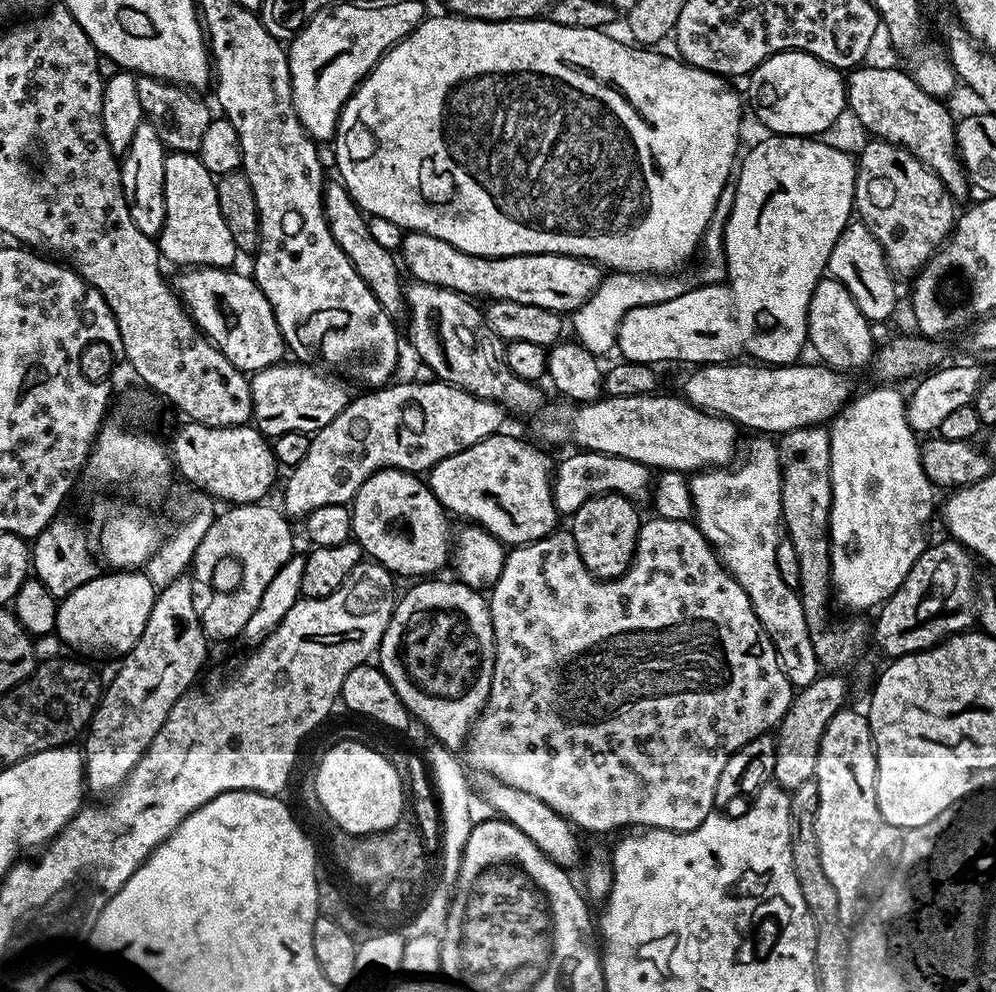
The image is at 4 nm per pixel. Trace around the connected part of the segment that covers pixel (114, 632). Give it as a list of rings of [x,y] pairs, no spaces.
[[[139,569],[114,570],[98,574],[70,595],[63,597],[56,609],[57,637],[72,646],[88,648],[121,657],[128,653],[141,637],[156,601],[157,585]]]

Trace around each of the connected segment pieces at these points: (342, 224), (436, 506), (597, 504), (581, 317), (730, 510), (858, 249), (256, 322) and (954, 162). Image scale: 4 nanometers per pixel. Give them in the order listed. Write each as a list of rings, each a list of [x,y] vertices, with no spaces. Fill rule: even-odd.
[[[329,179],[324,185],[324,217],[328,219],[330,234],[334,234],[334,242],[350,258],[354,270],[370,286],[374,298],[386,310],[386,314],[393,318],[403,317],[406,312],[406,284],[400,281],[402,268],[394,255],[393,249],[382,246],[370,234],[368,216],[354,202],[354,198],[348,193],[348,188],[339,179]],[[397,264],[397,265],[396,265]]]
[[[383,468],[358,490],[350,505],[352,539],[367,559],[381,564],[393,577],[428,578],[450,560],[449,513],[419,475]]]
[[[607,492],[582,502],[577,512],[571,513],[570,531],[578,546],[579,556],[588,570],[600,580],[616,580],[629,568],[636,552],[642,515],[637,505],[626,496]]]
[[[613,271],[611,274],[605,275],[601,279],[600,285],[594,290],[594,294],[589,298],[583,306],[577,308],[575,312],[571,313],[570,324],[576,327],[574,333],[575,339],[586,350],[597,354],[603,352],[613,351],[616,348],[616,335],[620,329],[622,318],[626,318],[635,308],[642,306],[650,306],[658,302],[670,302],[670,298],[678,298],[683,292],[688,291],[689,281],[672,280],[676,278],[669,278],[664,274],[641,274],[638,272],[618,272]]]
[[[756,434],[751,438],[752,445],[749,446],[748,457],[744,461],[741,459],[735,466],[709,468],[695,473],[691,477],[688,493],[692,496],[692,511],[696,527],[712,545],[721,564],[735,578],[738,586],[746,590],[754,606],[754,614],[758,614],[762,626],[772,640],[772,645],[776,647],[780,665],[784,667],[788,681],[793,689],[799,690],[810,686],[810,682],[819,678],[822,674],[822,665],[820,659],[814,654],[814,642],[810,638],[806,614],[802,610],[800,593],[782,580],[775,561],[775,550],[782,537],[783,517],[780,450],[777,441],[771,435]]]
[[[849,222],[842,230],[838,242],[834,242],[834,250],[830,250],[826,272],[831,279],[842,282],[842,286],[846,286],[850,298],[854,298],[858,310],[862,310],[868,321],[877,322],[876,320],[891,318],[892,311],[896,308],[898,280],[888,264],[878,238],[870,234],[870,230],[863,222]]]
[[[189,267],[174,280],[174,287],[200,331],[231,364],[251,374],[281,363],[286,356],[286,345],[266,294],[262,294],[251,275],[243,276],[236,271]]]
[[[866,65],[858,66],[849,71],[845,83],[845,99],[847,107],[860,119],[863,128],[869,135],[892,144],[901,144],[910,150],[927,168],[936,173],[936,177],[948,187],[948,193],[954,198],[960,198],[970,192],[970,181],[960,162],[956,146],[956,124],[948,113],[943,99],[926,94],[907,71],[895,67],[888,70],[872,68]]]

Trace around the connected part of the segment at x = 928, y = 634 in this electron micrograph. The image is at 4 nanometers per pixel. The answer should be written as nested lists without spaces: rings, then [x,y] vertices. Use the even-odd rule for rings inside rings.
[[[944,538],[941,544],[929,543],[902,586],[879,605],[876,624],[874,620],[874,644],[876,640],[888,658],[895,658],[932,648],[950,636],[969,631],[978,620],[975,563],[973,553],[951,538]]]

